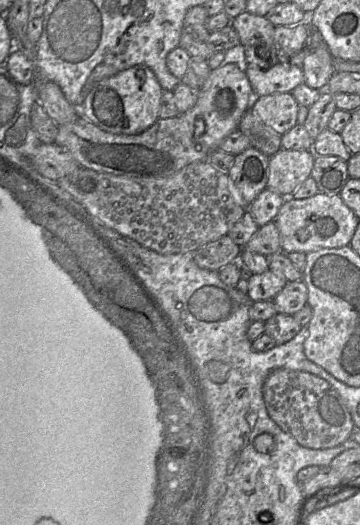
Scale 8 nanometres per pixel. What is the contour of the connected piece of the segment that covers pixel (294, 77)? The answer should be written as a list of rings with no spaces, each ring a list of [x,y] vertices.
[[[278,62],[268,70],[262,70],[255,65],[243,65],[243,67],[255,97],[291,93],[296,86],[304,83],[301,67],[290,63]]]

